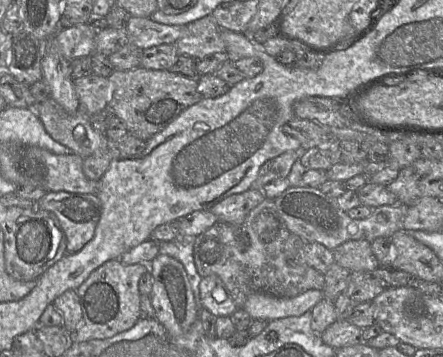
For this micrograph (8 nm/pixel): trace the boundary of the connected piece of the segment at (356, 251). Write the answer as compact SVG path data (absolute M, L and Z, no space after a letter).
M367 240L347 241L332 252L334 261L350 272L365 271L372 273L379 266L372 252L371 243Z

